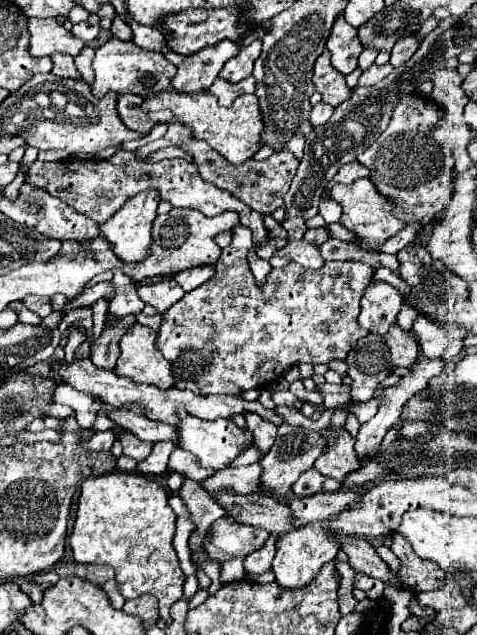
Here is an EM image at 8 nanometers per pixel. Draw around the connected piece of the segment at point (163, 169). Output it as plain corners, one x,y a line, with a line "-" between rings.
121,150
115,156
111,156
109,160
67,158
61,162
33,162
29,166
27,182
37,188
47,190
51,196
61,198
69,206
75,206
75,210
87,214
97,224
103,224
111,214
115,214
115,210
119,210
123,206
123,202
127,202
127,198
153,188
153,190
161,192
159,194
161,200
171,202
173,206
181,206
181,208
195,208
207,216
217,216
227,210
237,212
241,218
241,224
253,230
255,244
263,244
269,234
269,230
265,228
265,222
263,222
263,214
255,212
251,206
243,204
227,190
221,190
215,184
203,180
197,166
187,160
181,160
181,158
161,160
155,164
155,162
147,162
147,160
137,160
135,152

